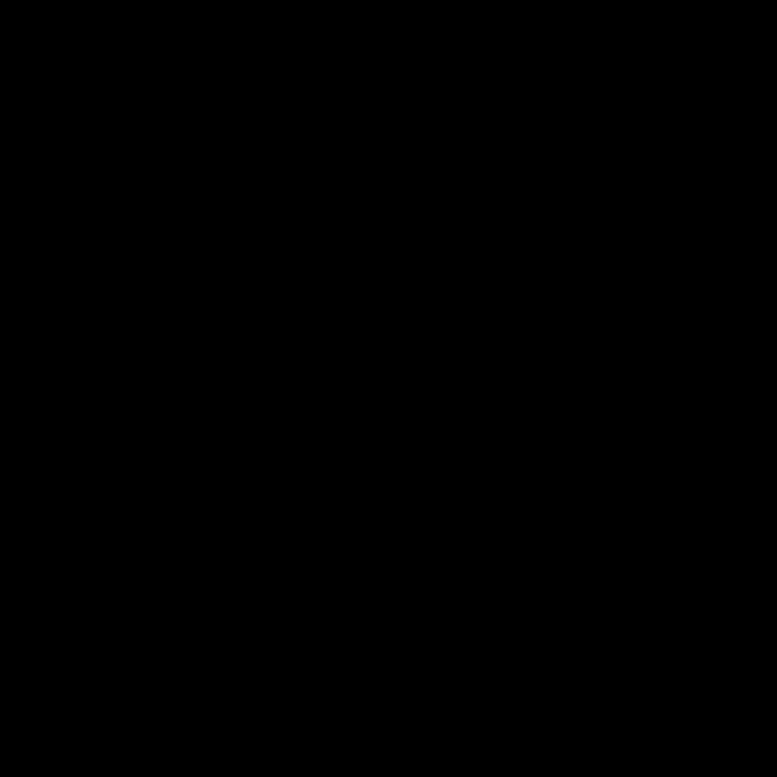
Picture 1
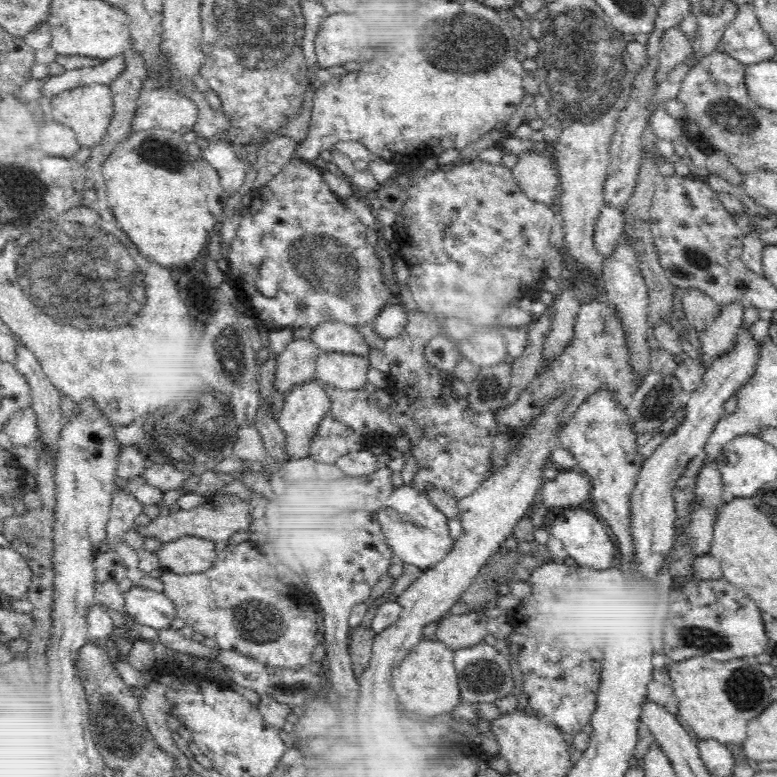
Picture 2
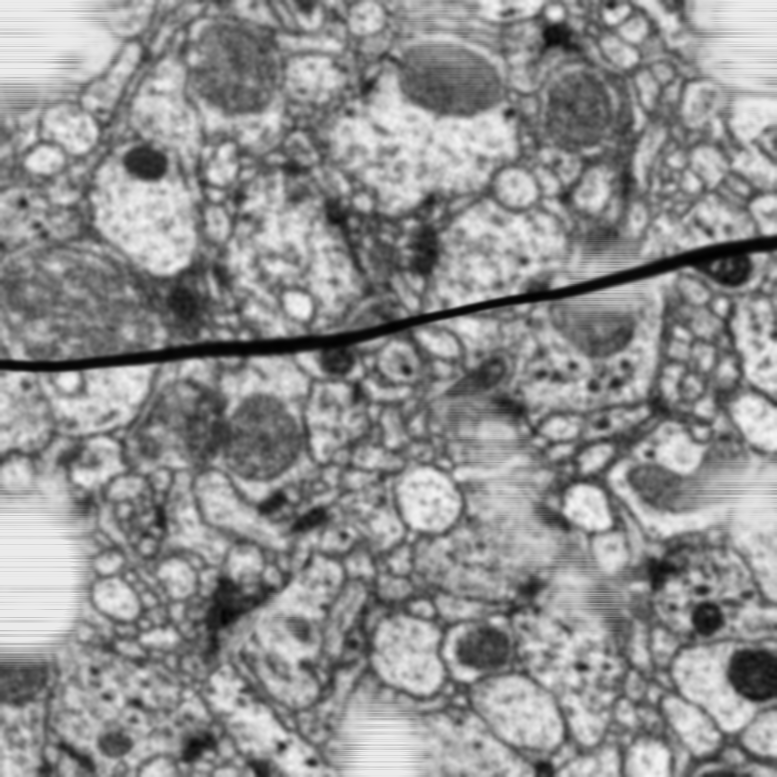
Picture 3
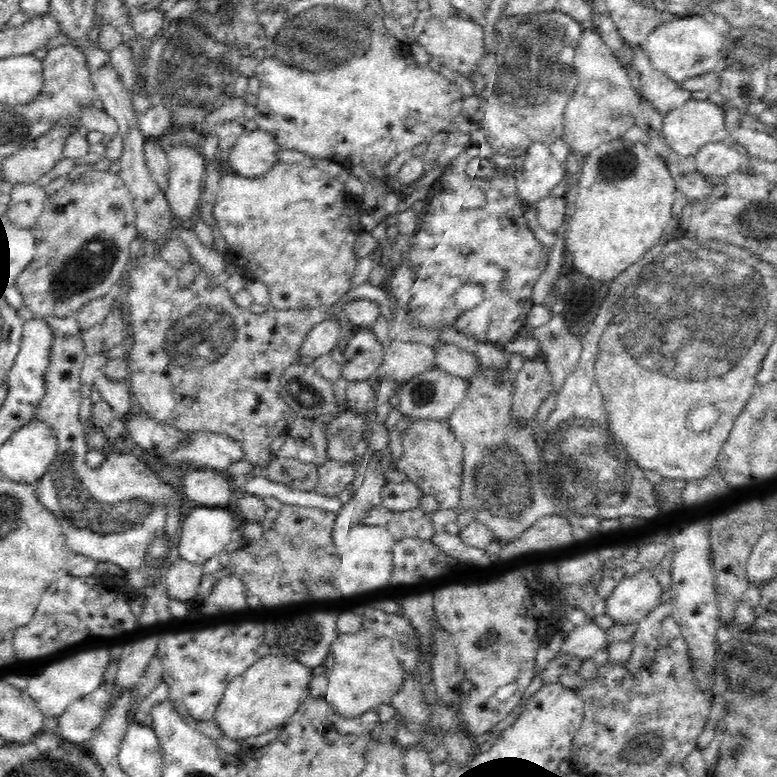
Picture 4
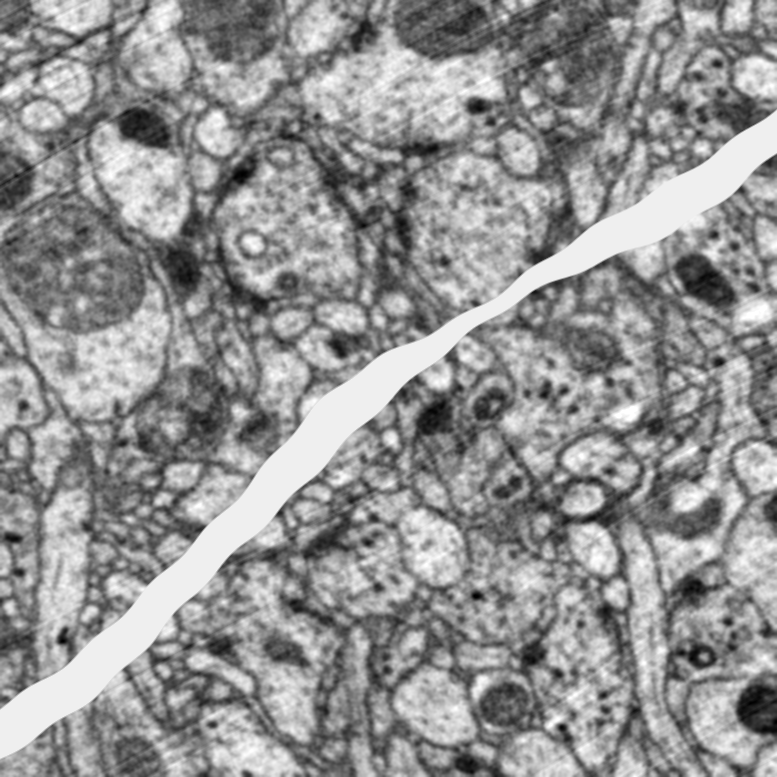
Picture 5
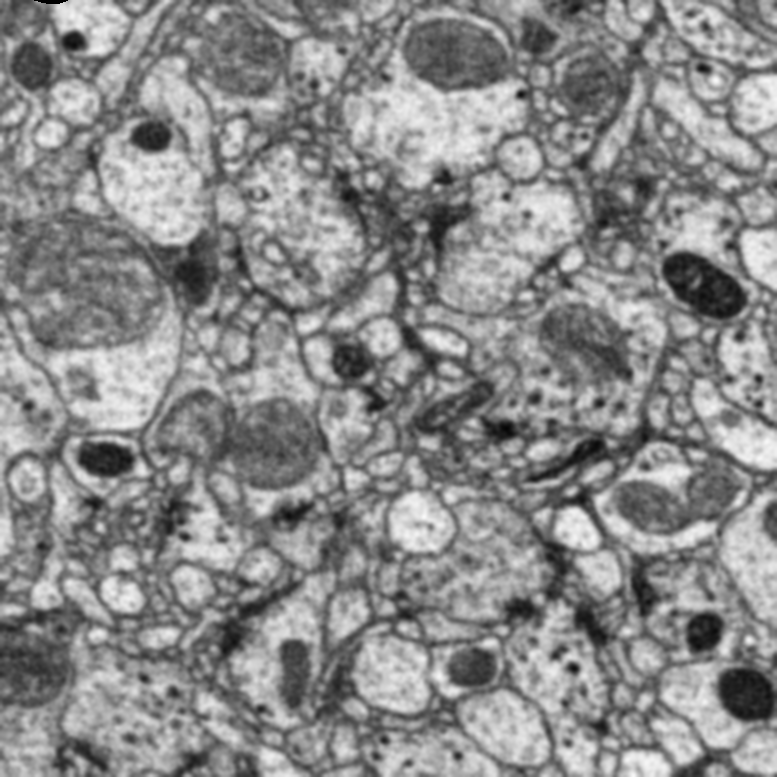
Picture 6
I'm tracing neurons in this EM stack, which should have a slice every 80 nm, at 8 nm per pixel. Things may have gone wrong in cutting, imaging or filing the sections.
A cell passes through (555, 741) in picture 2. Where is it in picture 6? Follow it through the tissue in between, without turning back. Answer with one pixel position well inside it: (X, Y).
(510, 727)

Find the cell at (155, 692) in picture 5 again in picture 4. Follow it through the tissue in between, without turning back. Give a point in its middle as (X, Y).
(644, 641)

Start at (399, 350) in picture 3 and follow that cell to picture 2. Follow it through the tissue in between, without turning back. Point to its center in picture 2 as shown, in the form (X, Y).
(441, 352)

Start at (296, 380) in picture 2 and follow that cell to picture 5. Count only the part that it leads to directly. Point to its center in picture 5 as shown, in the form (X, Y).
(287, 325)

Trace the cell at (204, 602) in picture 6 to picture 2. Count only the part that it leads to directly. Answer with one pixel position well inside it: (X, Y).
(191, 555)

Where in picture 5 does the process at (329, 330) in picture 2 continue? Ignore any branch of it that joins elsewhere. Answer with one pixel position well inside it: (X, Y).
(348, 317)

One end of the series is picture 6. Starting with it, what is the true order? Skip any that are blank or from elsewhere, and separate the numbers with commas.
6, 3, 4, 5, 2

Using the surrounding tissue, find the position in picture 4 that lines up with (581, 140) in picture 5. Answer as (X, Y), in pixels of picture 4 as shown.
(188, 146)

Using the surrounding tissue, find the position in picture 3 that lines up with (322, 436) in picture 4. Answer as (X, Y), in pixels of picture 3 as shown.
(470, 415)

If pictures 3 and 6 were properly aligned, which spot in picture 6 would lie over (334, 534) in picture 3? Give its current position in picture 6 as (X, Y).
(325, 560)

